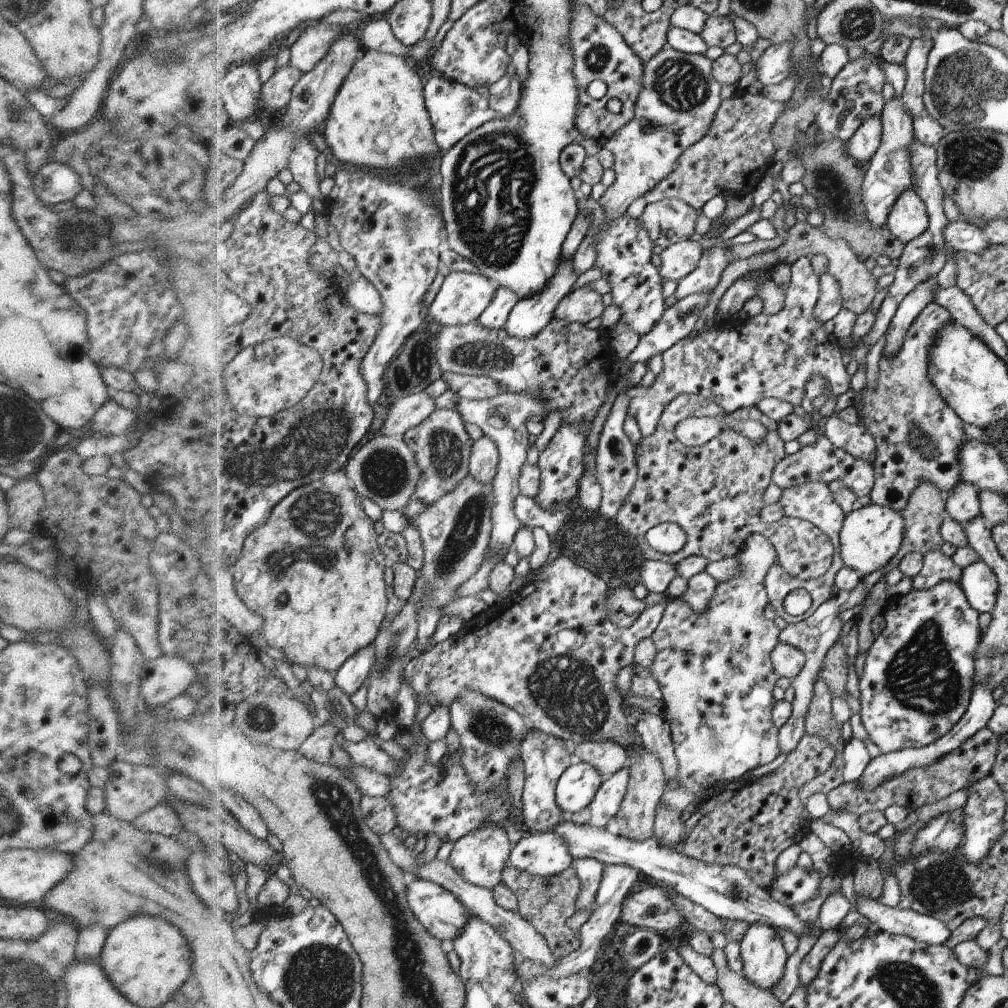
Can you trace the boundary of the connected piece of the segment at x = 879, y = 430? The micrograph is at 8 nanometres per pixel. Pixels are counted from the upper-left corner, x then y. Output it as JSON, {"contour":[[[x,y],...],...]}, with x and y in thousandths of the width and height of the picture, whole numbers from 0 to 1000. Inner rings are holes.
{"contour":[[[921,302],[900,329],[896,347],[885,355],[874,353],[869,383],[857,384],[853,391],[852,414],[869,438],[869,454],[865,459],[868,477],[861,492],[863,499],[893,508],[917,476],[929,480],[938,497],[940,488],[956,478],[951,459],[951,447],[960,437],[955,416],[925,381],[921,357],[929,333],[945,318],[936,303]]]}

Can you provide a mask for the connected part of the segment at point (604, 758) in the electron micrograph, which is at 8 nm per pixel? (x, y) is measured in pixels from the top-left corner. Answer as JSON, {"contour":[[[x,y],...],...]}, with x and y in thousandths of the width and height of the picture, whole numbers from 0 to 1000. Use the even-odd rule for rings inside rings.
{"contour":[[[583,735],[567,740],[567,746],[577,757],[590,759],[598,772],[609,769],[623,757],[622,743],[609,736]]]}

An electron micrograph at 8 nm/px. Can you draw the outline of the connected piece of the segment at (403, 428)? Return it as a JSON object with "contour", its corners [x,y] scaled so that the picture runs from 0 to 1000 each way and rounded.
{"contour":[[[425,389],[394,395],[388,400],[386,413],[379,428],[383,433],[401,435],[407,426],[417,423],[435,407],[435,399]]]}

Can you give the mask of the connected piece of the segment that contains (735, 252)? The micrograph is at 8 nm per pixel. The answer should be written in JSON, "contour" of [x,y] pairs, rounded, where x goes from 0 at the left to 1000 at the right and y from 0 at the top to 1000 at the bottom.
{"contour":[[[751,236],[747,241],[728,242],[728,244],[722,244],[721,240],[722,237],[718,237],[698,247],[693,264],[673,279],[673,284],[668,291],[671,296],[678,297],[686,292],[704,294],[714,280],[716,269],[727,258],[742,256],[762,247],[768,248],[778,238]]]}

